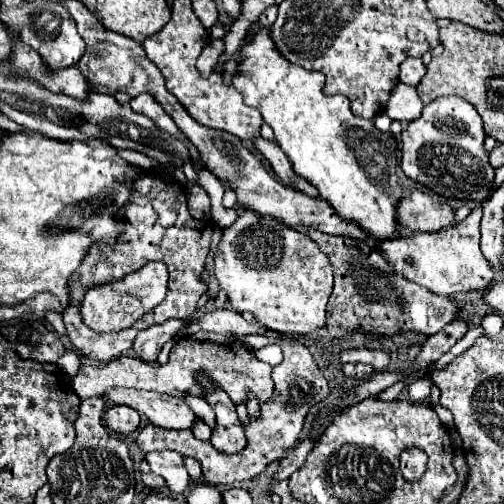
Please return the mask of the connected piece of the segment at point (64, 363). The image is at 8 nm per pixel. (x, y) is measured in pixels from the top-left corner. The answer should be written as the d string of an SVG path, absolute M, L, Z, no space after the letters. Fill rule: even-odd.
M66 349L64 351L64 355L58 359L58 365L70 375L70 377L74 377L76 373L78 373L78 369L80 369L80 355L76 353L76 351L72 351L72 349Z

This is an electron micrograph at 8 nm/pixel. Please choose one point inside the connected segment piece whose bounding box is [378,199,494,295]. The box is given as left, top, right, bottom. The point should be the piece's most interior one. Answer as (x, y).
(446, 263)

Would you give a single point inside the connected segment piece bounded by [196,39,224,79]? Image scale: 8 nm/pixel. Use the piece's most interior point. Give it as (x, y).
(211, 52)

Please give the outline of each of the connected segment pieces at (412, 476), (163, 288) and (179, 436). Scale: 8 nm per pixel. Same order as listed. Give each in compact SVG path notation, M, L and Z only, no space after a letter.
M416 447L406 449L400 455L400 471L402 471L404 479L408 479L408 481L420 479L420 475L424 475L424 471L427 469L427 461L428 456L424 455L420 449L416 449Z
M148 263L142 269L134 271L132 275L124 277L122 281L112 281L102 287L94 287L86 293L80 313L84 317L84 323L98 331L120 331L124 327L130 327L134 321L138 321L144 313L152 311L156 305L160 305L168 291L168 267L164 263Z
M282 343L284 347L284 361L274 367L274 395L272 399L260 403L260 417L248 417L244 427L246 447L236 455L224 455L212 447L210 441L200 441L194 437L192 429L188 431L170 431L160 429L156 425L146 425L138 431L136 443L144 453L160 451L160 449L174 449L184 457L194 457L202 465L204 481L210 485L232 485L242 481L252 481L258 477L268 463L278 461L288 449L292 449L300 437L304 417L308 409L322 399L328 397L328 381L320 373L314 357L304 345L298 343Z

